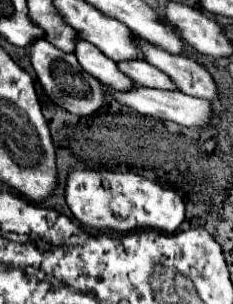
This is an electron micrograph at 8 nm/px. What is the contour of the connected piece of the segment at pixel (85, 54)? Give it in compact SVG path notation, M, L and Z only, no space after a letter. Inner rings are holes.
M84 40L76 42L76 58L88 74L98 78L104 86L108 86L114 92L128 92L138 86L124 72L118 70L116 62L112 62L108 56L104 56L90 42L84 42Z

